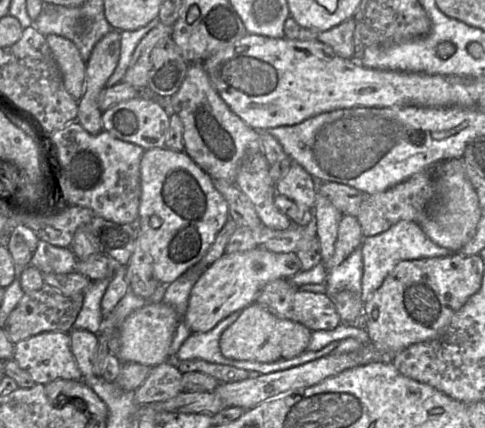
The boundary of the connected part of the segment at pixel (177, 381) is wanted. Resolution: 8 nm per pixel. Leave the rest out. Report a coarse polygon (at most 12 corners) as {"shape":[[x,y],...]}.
{"shape":[[177,363],[151,367],[135,390],[139,405],[184,391]]}

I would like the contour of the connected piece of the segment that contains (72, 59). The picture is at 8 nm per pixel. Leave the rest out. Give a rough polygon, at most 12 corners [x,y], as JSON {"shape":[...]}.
{"shape":[[45,38],[65,89],[79,101],[86,63],[71,40]]}

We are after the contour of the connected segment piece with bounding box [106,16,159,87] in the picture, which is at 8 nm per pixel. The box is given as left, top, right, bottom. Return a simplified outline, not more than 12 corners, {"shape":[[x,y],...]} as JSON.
{"shape":[[157,16],[137,30],[120,32],[120,57],[106,87],[123,81],[140,40],[159,24]]}

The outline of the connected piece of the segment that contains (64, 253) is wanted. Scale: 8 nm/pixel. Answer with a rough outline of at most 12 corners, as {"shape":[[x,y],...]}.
{"shape":[[39,240],[30,265],[42,274],[76,271],[71,248]]}

